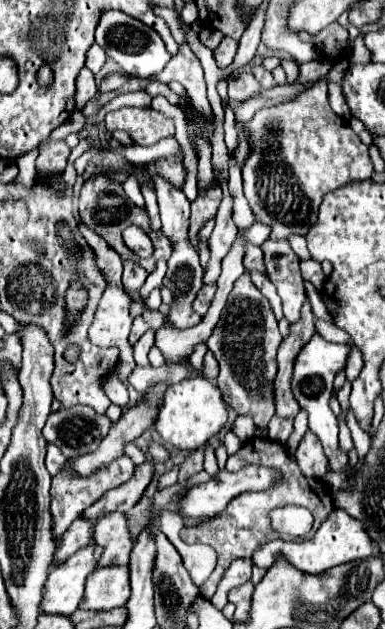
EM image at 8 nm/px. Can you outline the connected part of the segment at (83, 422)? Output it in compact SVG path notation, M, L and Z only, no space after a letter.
M72 406L52 412L42 434L46 442L56 444L66 458L78 458L98 448L110 424L106 414L96 414L90 406Z

